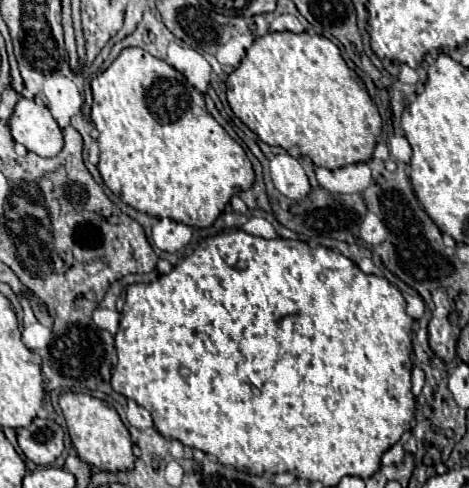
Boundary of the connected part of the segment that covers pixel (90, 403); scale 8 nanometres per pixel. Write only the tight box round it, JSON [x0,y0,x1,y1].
[59,392,135,472]

